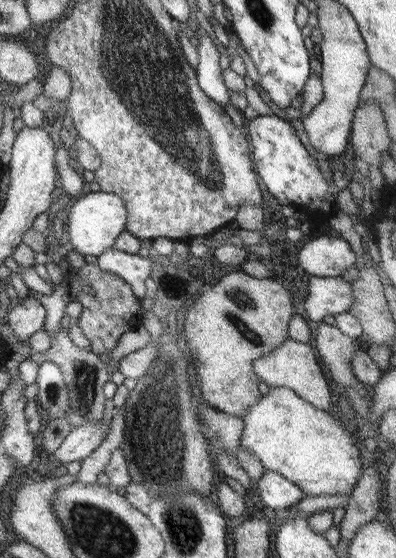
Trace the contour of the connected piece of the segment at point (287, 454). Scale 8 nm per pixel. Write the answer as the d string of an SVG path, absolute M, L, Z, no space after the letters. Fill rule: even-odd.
M271 387L269 393L262 396L241 419L245 422L245 427L240 445L251 450L266 470L280 473L285 479L292 481L305 496L350 495L358 484L363 474L361 450L357 447L360 438L349 432L347 425L341 423L333 413L313 407L292 389Z

